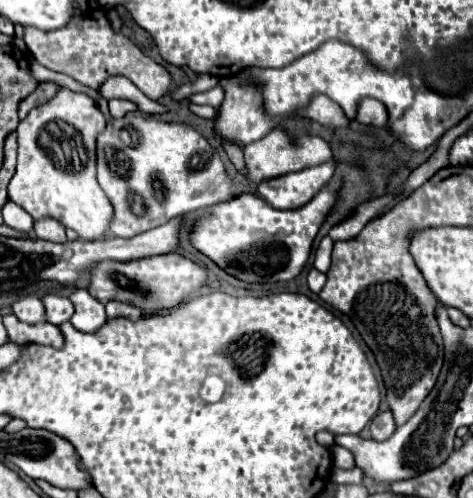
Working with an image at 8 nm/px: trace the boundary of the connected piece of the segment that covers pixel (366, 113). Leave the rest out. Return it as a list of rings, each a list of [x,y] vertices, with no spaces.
[[[360,99],[358,109],[356,109],[356,121],[362,125],[374,125],[374,127],[384,127],[388,121],[388,113],[384,103],[376,99]]]

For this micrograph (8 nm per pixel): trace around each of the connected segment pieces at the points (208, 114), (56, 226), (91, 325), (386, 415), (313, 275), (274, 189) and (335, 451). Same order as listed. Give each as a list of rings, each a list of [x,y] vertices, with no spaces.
[[[190,105],[190,111],[196,113],[198,117],[204,117],[204,119],[216,119],[218,117],[218,109],[210,107],[210,105]]]
[[[38,219],[38,221],[34,221],[34,233],[36,233],[38,239],[46,239],[46,241],[54,241],[54,243],[66,241],[64,225],[60,225],[58,219]]]
[[[76,289],[70,295],[70,301],[74,303],[74,315],[72,315],[72,325],[84,333],[96,331],[106,323],[106,311],[100,301],[96,301],[86,289]]]
[[[390,411],[376,413],[372,423],[370,423],[372,438],[378,442],[388,439],[394,433],[394,429],[396,429],[396,425],[394,425],[394,419],[392,419]]]
[[[312,269],[312,271],[308,273],[308,287],[310,287],[312,293],[318,293],[318,291],[324,287],[324,283],[326,283],[326,275],[320,273],[318,269]]]
[[[336,159],[328,163],[320,163],[316,167],[308,167],[296,173],[288,173],[258,187],[258,193],[274,207],[274,209],[298,209],[306,205],[334,175]]]
[[[332,445],[330,451],[332,451],[332,461],[334,461],[336,469],[352,469],[354,467],[354,459],[348,449],[344,449],[340,445]]]

